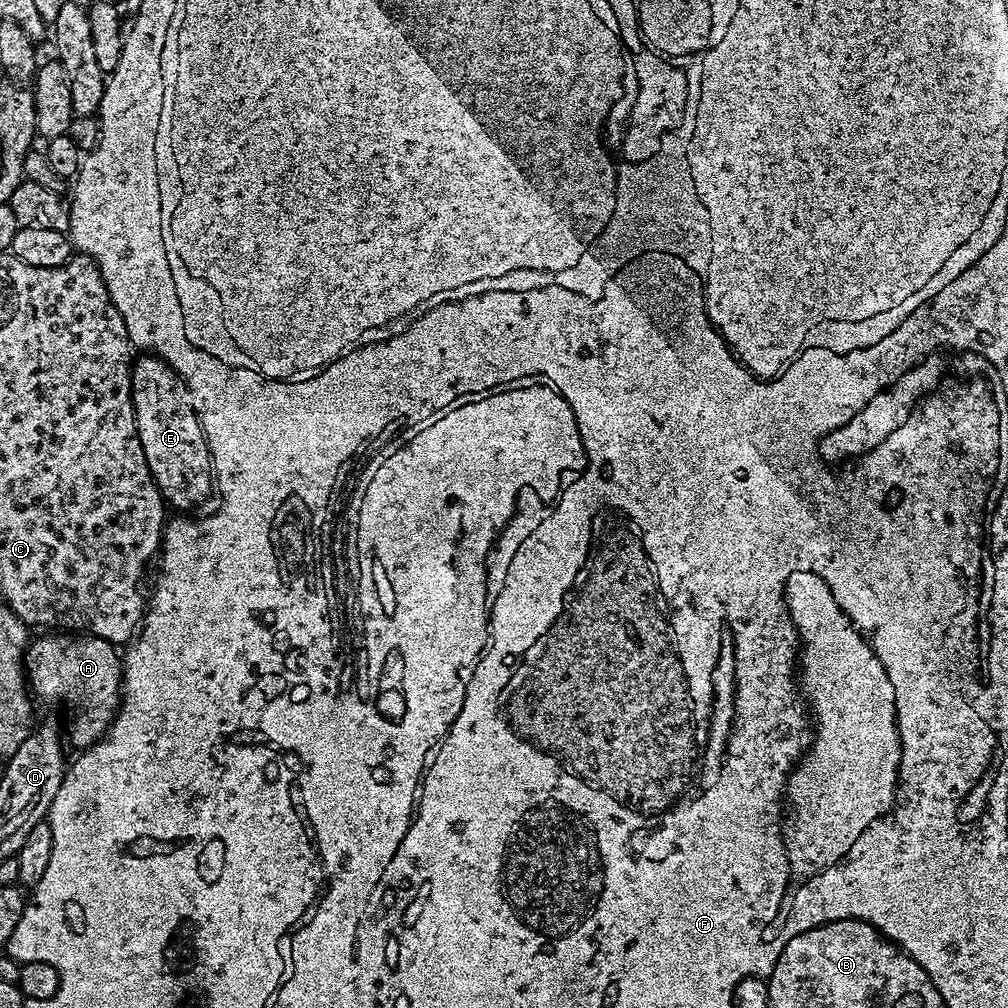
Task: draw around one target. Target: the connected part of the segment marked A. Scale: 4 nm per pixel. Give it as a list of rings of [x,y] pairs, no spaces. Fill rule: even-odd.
[[[40,634],[31,641],[26,653],[26,676],[37,697],[68,704],[72,725],[66,736],[76,750],[89,748],[104,739],[120,708],[124,686],[124,666],[117,645],[87,634]]]

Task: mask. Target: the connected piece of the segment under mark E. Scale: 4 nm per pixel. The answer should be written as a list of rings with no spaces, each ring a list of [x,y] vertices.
[[[144,354],[132,366],[132,405],[138,438],[161,496],[171,507],[173,504],[177,508],[177,513],[191,513],[191,508],[198,507],[214,492],[212,455],[196,416],[192,391],[165,360]]]

